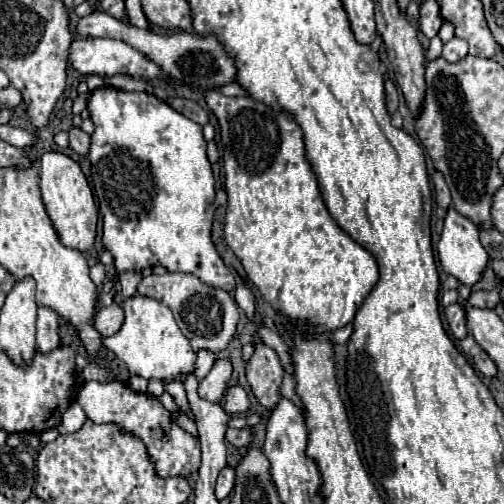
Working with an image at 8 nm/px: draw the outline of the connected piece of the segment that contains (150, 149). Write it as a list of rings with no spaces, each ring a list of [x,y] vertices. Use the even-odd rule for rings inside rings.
[[[101,87],[93,91],[87,109],[95,123],[89,161],[93,187],[103,215],[103,245],[115,259],[117,275],[161,265],[167,271],[193,273],[205,285],[231,293],[235,289],[235,277],[229,273],[211,241],[215,179],[207,159],[207,141],[201,133],[201,125],[177,113],[155,95],[129,93],[115,87]]]

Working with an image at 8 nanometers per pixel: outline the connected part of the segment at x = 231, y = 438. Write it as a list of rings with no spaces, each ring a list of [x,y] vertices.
[[[227,429],[225,439],[235,447],[245,447],[253,441],[253,429]]]

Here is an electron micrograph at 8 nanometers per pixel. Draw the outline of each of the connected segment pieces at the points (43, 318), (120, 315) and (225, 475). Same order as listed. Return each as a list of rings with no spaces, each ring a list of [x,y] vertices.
[[[39,307],[39,317],[37,317],[37,351],[39,353],[49,353],[59,347],[59,317],[53,309],[49,307]]]
[[[113,303],[109,307],[103,307],[95,315],[95,327],[103,337],[115,335],[121,329],[123,321],[125,321],[125,313],[123,313],[123,307],[117,305],[117,303]]]
[[[225,465],[221,471],[219,471],[219,477],[217,477],[217,485],[215,485],[215,495],[221,499],[225,499],[231,489],[233,489],[233,483],[235,483],[235,467],[231,465]]]

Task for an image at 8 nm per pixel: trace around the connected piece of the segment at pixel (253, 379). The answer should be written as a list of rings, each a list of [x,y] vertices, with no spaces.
[[[265,343],[255,345],[255,353],[247,363],[247,381],[265,409],[273,409],[281,399],[283,367],[277,353]]]

